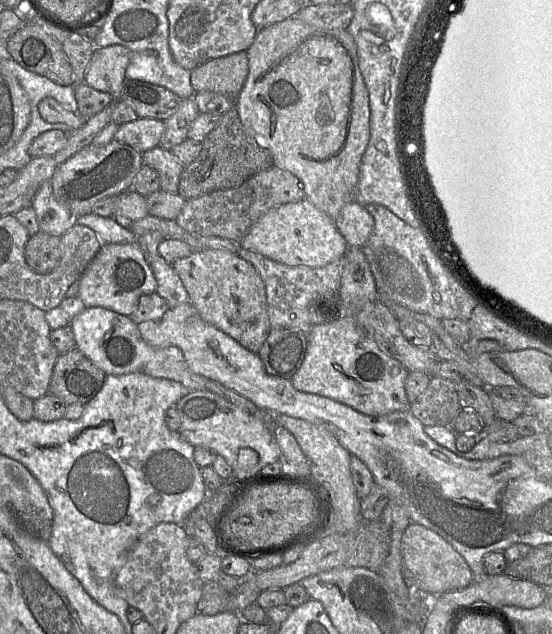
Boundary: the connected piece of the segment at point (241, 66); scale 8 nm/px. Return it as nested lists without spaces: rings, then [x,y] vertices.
[[[246,51],[208,60],[190,71],[195,92],[209,91],[235,99],[249,72]]]

